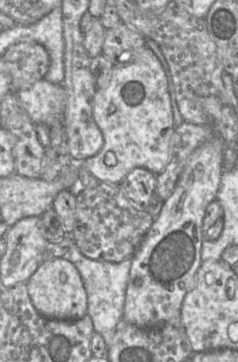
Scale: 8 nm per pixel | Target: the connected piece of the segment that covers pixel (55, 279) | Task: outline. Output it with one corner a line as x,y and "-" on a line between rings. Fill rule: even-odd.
64,257
43,261
26,282
31,302
44,317
78,320
87,315
88,299
82,278
75,265

